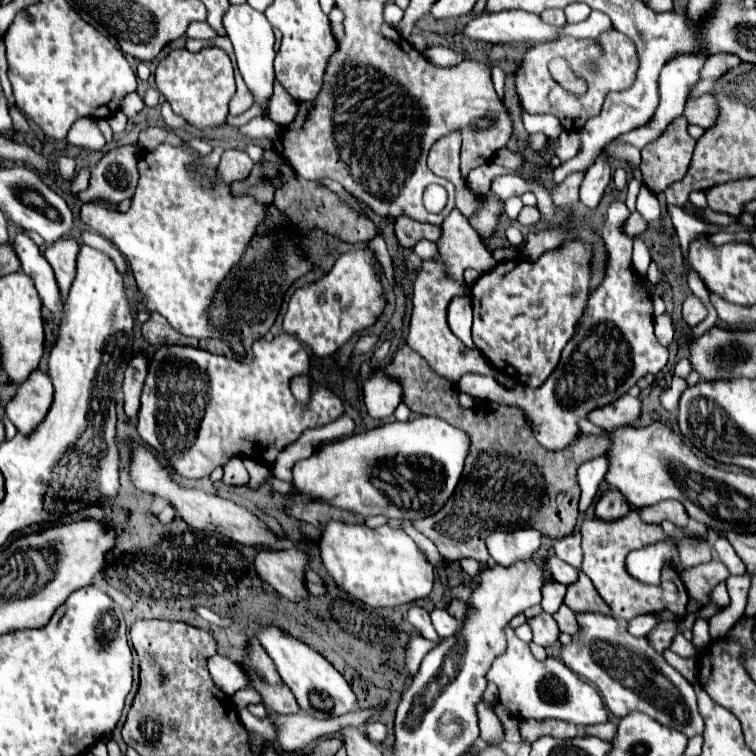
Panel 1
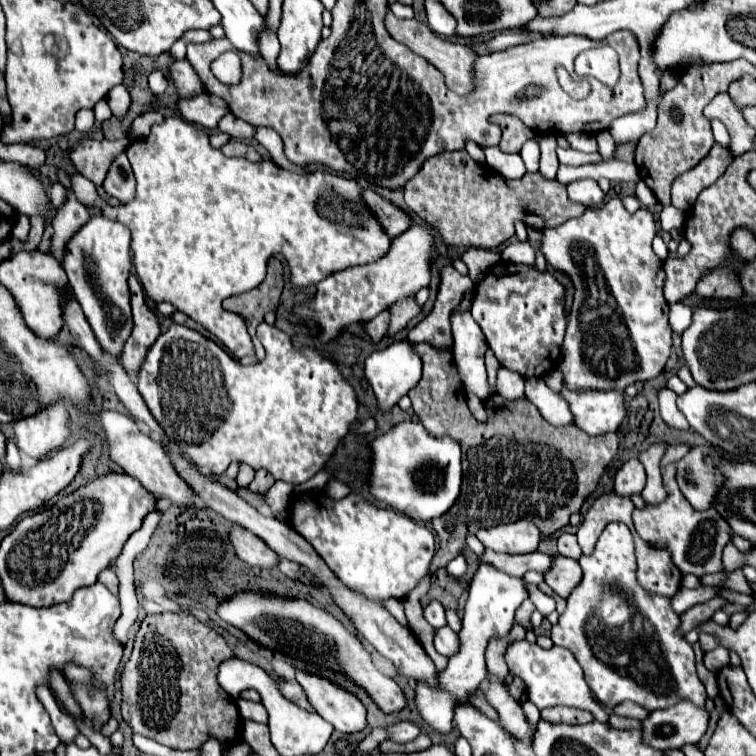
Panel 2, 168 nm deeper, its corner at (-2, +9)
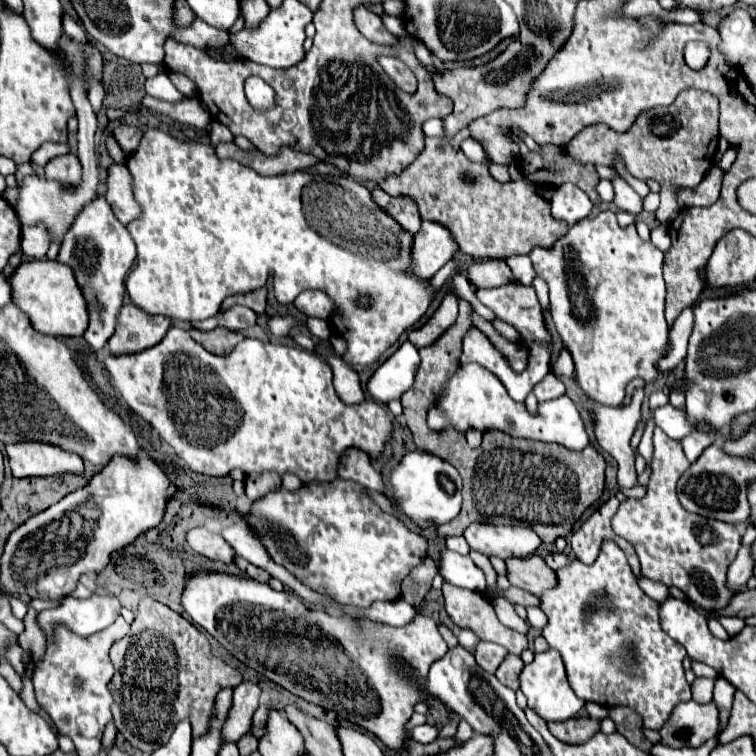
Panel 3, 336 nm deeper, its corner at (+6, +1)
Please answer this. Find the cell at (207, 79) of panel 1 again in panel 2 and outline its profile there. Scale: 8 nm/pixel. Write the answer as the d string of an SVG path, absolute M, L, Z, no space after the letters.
M186 59L170 63L168 73L170 73L170 81L172 81L176 93L182 99L196 97L196 95L200 95L204 91L204 83L200 83L200 79L196 75L196 69Z

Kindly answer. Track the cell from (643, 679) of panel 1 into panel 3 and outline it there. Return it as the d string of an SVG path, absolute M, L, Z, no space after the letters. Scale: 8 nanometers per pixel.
M606 541L600 557L592 565L584 565L578 559L572 559L566 567L556 571L556 579L556 587L540 595L538 607L548 617L548 623L542 629L542 637L552 649L560 651L574 693L586 703L592 701L604 707L628 705L644 719L644 727L658 731L662 723L668 721L674 705L692 697L682 669L686 651L680 647L680 643L662 631L658 603L638 587L622 549L616 543Z

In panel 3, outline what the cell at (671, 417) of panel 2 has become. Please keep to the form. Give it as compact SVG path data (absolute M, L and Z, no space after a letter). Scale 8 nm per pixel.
M660 429L654 431L652 443L654 455L646 495L642 499L620 503L618 513L612 517L612 529L616 535L634 545L642 563L642 573L648 579L660 581L668 587L678 587L702 609L720 611L736 593L726 583L726 571L742 547L742 535L738 533L736 525L700 517L680 505L676 483L690 467L690 461L684 457L680 441L670 439Z

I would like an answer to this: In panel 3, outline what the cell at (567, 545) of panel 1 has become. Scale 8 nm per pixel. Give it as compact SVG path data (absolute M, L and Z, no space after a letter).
M552 553L546 557L546 563L552 567L552 569L560 569L564 567L566 563L572 561L572 555L564 555L564 553Z

